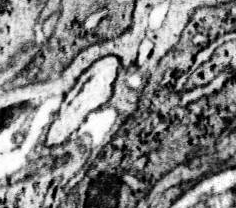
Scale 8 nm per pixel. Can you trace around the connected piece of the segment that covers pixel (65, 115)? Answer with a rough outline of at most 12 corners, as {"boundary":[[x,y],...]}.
{"boundary":[[120,59],[92,63],[64,97],[46,147],[56,147],[112,97]]}

